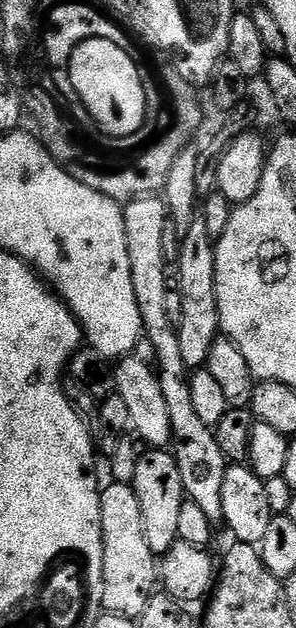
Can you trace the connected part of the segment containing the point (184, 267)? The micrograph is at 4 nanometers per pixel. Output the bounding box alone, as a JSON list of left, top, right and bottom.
[176,214,220,370]

